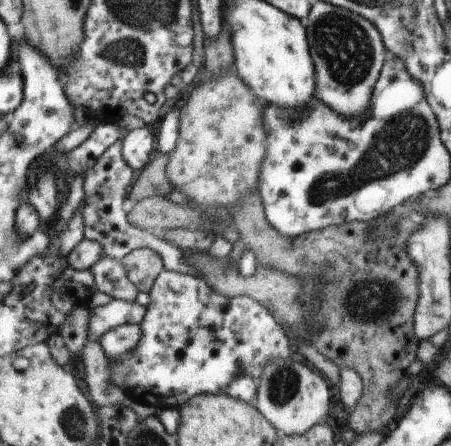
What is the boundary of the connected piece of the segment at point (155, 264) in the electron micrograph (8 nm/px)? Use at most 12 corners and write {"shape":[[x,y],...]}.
{"shape":[[150,247],[122,260],[130,280],[152,292],[165,260]]}

